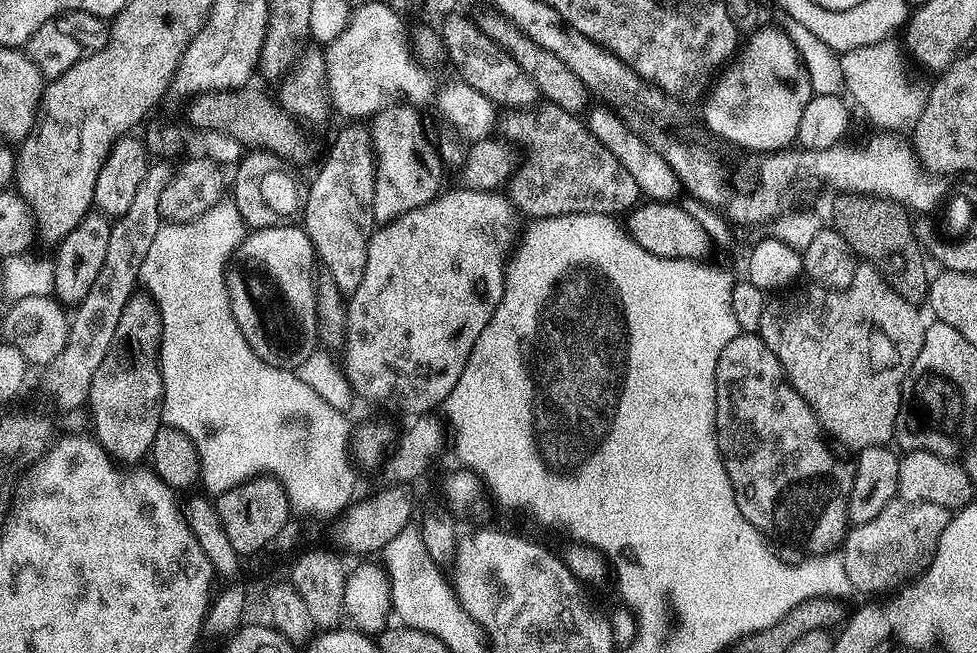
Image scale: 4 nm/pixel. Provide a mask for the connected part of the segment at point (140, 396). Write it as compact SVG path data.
M134 294L130 302L126 302L126 310L122 310L122 318L118 318L118 330L114 330L114 342L102 358L102 366L94 373L94 382L90 382L87 411L92 411L92 428L95 439L108 451L114 460L133 465L149 455L152 443L162 421L160 415L164 409L164 379L160 369L160 335L162 334L162 318L160 308L148 294Z

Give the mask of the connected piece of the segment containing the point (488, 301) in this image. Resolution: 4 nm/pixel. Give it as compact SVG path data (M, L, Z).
M459 186L453 188L453 192L441 191L435 200L426 202L426 206L418 206L418 210L410 210L410 214L402 214L391 220L389 224L381 224L377 227L366 250L366 274L362 274L362 286L358 286L358 290L354 290L354 294L347 301L348 321L342 349L342 367L353 393L359 399L361 396L362 399L369 400L370 403L377 404L388 412L405 412L408 418L435 413L443 405L450 390L454 390L454 382L462 378L462 370L470 358L470 350L474 350L474 342L478 342L478 334L486 330L486 322L490 322L502 298L504 269L510 255L510 245L514 240L512 227L515 226L518 216L507 195L499 191L466 190Z

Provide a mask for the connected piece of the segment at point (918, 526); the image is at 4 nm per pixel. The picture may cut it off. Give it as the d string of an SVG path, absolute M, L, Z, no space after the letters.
M899 498L890 501L870 522L857 524L844 537L842 553L844 556L847 577L850 578L853 589L857 593L869 592L869 597L876 598L879 592L892 594L897 590L911 585L912 581L920 576L932 564L934 554L938 550L938 542L951 522L953 513L942 506L934 506L934 502L906 502Z

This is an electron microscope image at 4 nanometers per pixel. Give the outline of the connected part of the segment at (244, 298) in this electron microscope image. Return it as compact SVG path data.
M285 222L273 228L257 228L249 231L244 241L236 247L228 261L228 271L224 281L228 287L230 306L234 314L234 322L238 322L238 330L250 342L250 350L262 358L270 366L278 366L289 370L299 370L302 362L317 351L316 338L316 282L314 279L314 253L310 238L303 227L295 223Z

